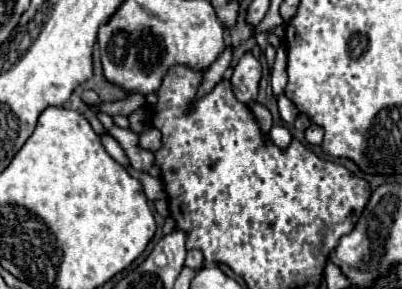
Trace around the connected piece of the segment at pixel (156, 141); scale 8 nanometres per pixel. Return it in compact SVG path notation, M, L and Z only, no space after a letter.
M150 128L140 134L140 146L146 150L160 150L162 148L162 134L158 128Z

